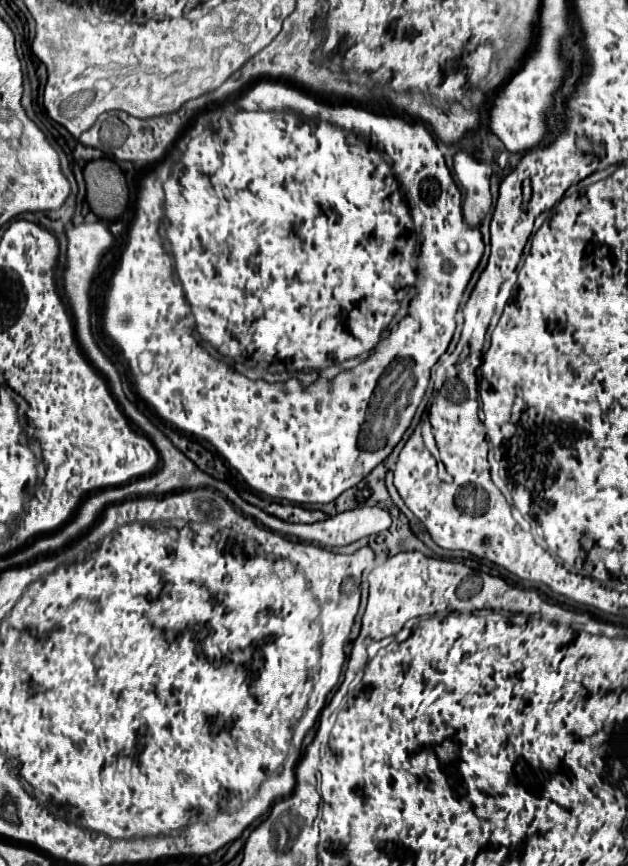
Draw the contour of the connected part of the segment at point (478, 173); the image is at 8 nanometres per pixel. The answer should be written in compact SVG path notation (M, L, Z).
M459 151L453 161L455 175L465 189L463 201L463 215L469 225L479 225L485 215L491 211L491 191L489 191L489 177L491 167L473 159L471 153Z

